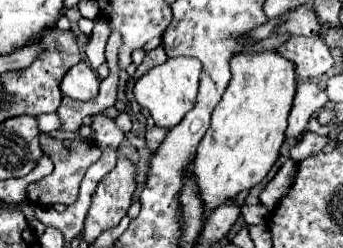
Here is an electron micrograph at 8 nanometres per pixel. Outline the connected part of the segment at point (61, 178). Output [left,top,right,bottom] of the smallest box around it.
[27,134,101,206]

